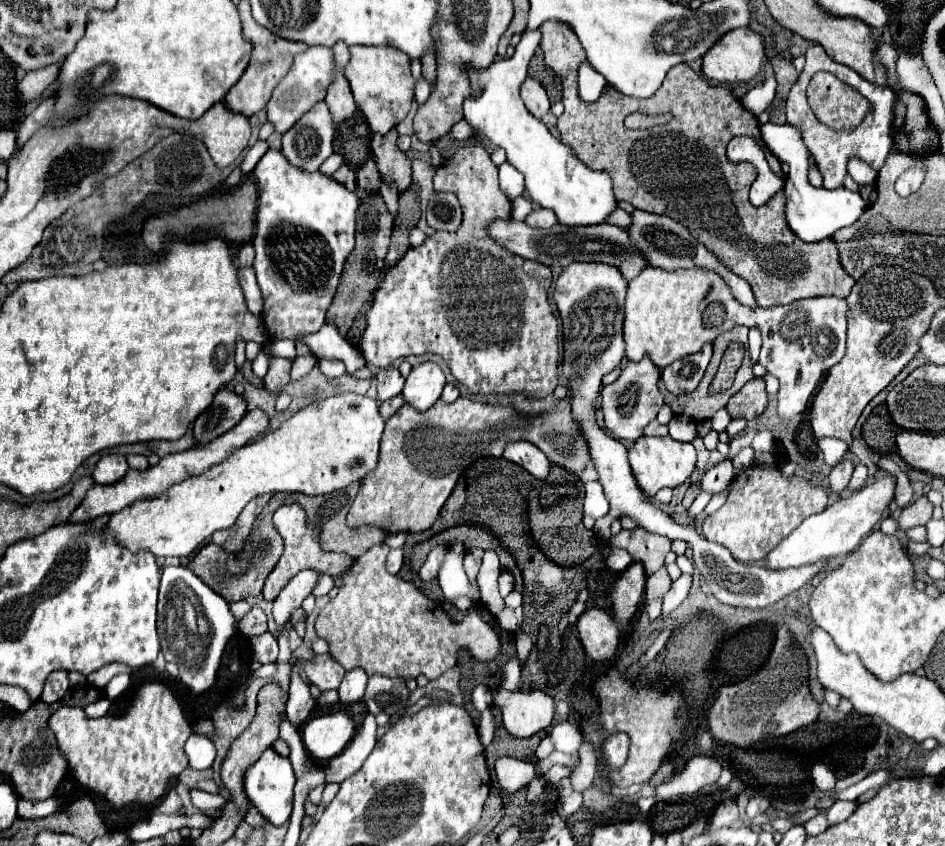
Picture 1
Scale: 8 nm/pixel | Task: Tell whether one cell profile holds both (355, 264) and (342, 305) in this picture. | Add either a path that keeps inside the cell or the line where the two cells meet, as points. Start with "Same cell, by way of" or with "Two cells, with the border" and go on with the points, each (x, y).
Same cell, by way of (350, 285)

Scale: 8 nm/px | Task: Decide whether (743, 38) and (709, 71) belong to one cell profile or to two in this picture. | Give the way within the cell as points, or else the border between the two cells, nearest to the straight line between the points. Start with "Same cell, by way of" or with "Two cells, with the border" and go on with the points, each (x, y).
Same cell, by way of (726, 55)

